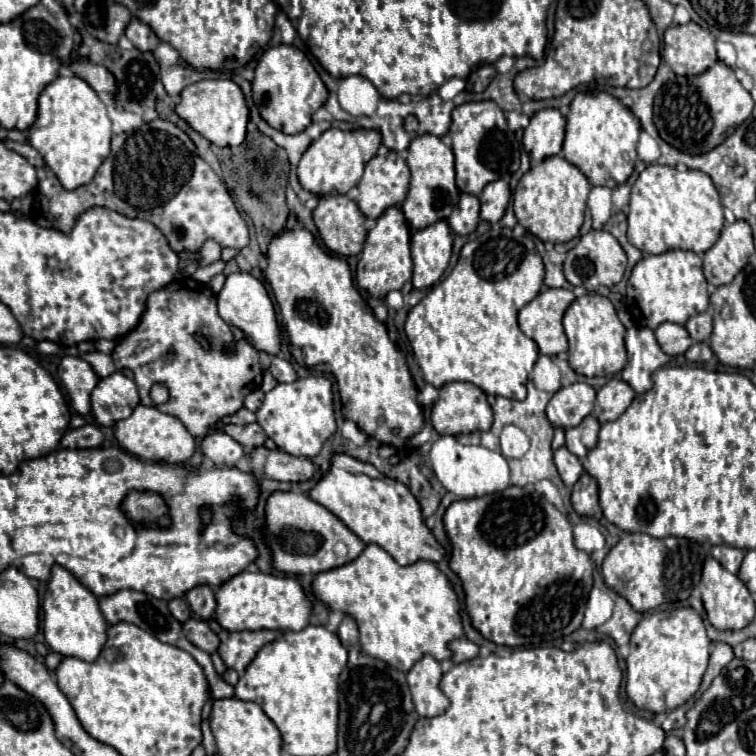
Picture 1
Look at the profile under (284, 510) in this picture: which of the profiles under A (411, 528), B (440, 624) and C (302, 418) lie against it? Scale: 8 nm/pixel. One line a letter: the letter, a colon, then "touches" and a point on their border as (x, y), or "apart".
A: touches (337, 517)
B: touches (340, 564)
C: apart

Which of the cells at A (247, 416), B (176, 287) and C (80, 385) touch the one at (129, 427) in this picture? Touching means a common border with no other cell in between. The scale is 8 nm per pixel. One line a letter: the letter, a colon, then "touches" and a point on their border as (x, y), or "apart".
A: apart
B: touches (176, 418)
C: apart

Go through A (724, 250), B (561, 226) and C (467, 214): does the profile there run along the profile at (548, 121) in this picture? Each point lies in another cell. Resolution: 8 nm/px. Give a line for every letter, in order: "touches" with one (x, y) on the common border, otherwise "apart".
A: apart
B: touches (547, 157)
C: apart

